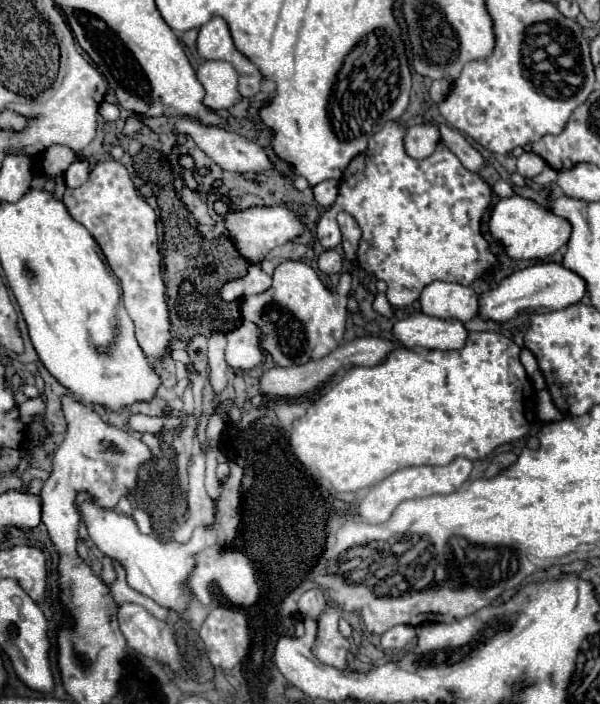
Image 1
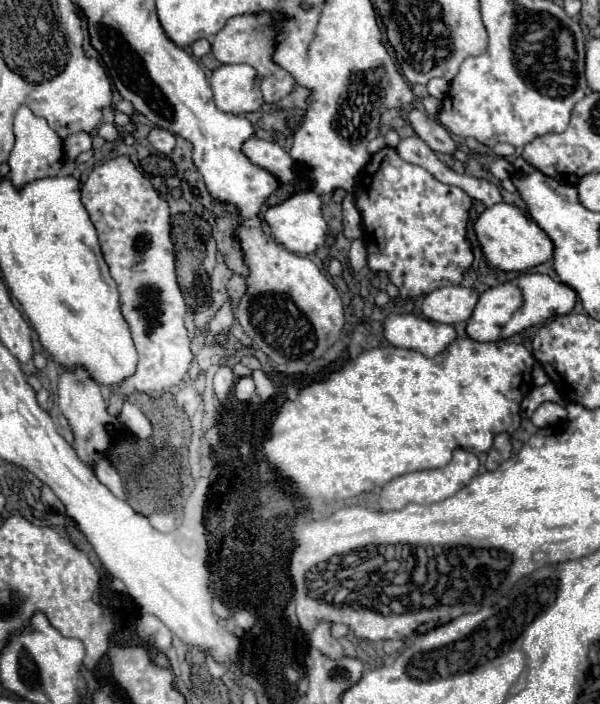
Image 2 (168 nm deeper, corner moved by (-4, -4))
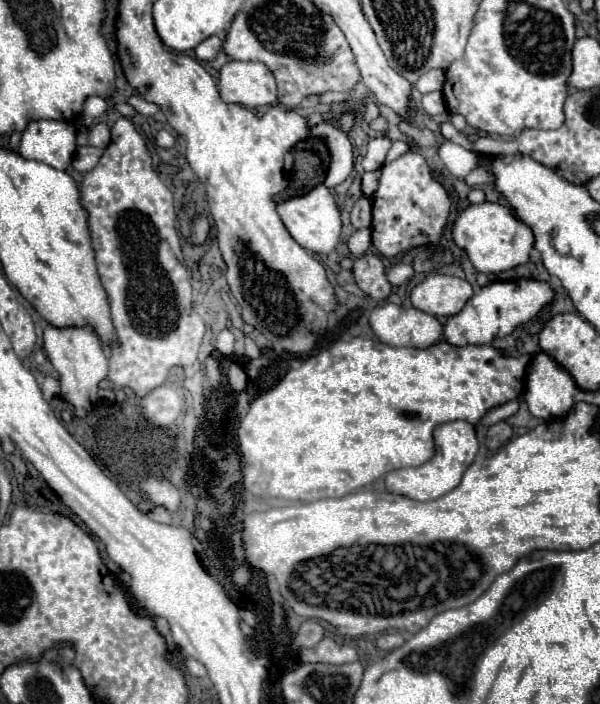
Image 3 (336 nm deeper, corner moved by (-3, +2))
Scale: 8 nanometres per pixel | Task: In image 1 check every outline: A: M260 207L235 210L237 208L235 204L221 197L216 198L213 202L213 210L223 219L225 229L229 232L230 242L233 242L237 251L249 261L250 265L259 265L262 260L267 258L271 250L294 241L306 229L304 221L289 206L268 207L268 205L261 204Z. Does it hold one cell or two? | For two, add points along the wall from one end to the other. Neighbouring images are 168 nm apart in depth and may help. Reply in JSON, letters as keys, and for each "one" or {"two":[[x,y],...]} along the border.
{"A":"one"}

